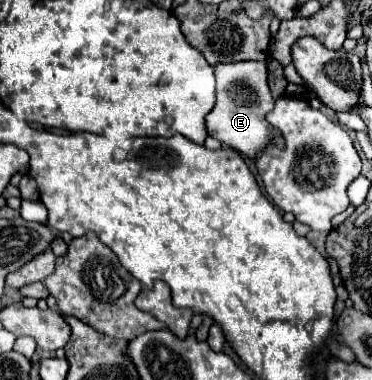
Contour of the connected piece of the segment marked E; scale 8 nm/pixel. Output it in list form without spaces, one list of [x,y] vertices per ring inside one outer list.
[[[238,61],[238,63],[220,63],[214,67],[216,75],[216,105],[206,115],[208,135],[216,137],[222,145],[236,149],[238,153],[256,159],[268,145],[284,149],[284,141],[270,141],[272,127],[266,121],[266,115],[274,109],[274,97],[266,79],[266,65],[260,61]]]

